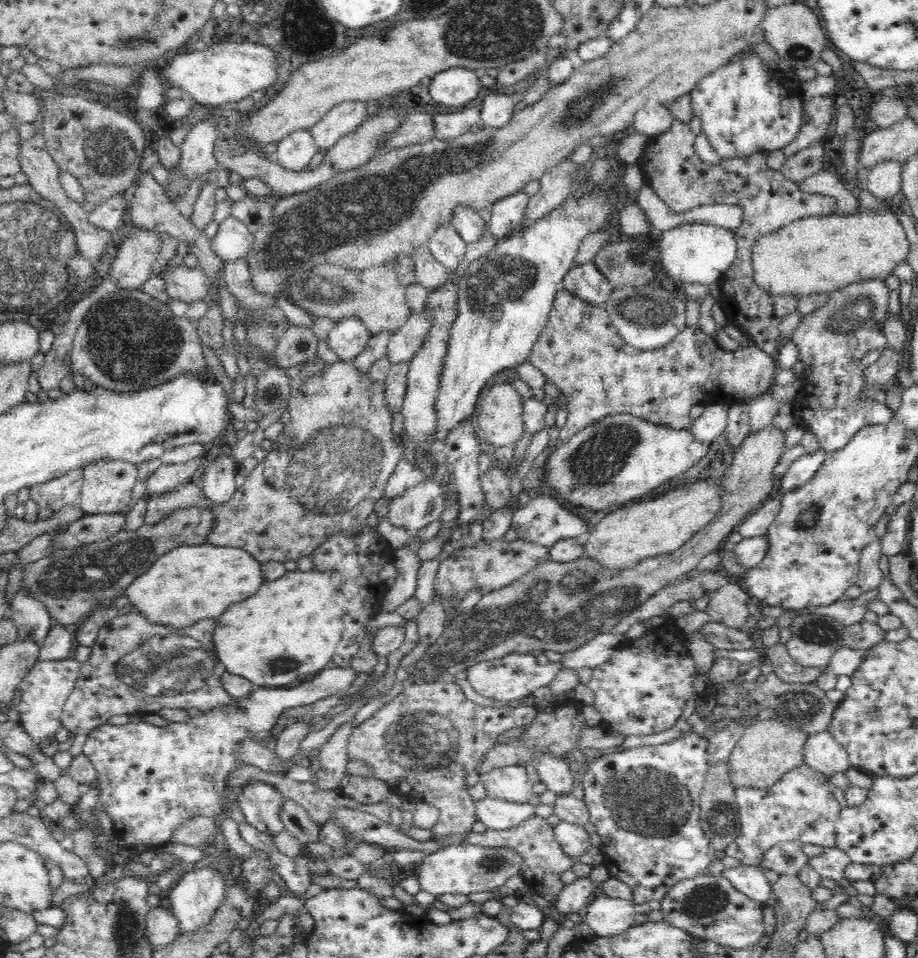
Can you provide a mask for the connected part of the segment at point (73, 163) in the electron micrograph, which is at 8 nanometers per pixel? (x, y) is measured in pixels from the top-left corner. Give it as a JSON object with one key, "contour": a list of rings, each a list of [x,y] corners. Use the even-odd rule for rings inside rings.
{"contour":[[[44,90],[41,97],[44,99],[45,111],[44,135],[45,145],[50,157],[62,171],[68,171],[78,179],[84,189],[86,201],[95,206],[104,203],[108,198],[117,193],[130,193],[136,185],[138,170],[142,162],[142,153],[145,143],[145,126],[136,122],[131,116],[122,114],[120,111],[105,104],[91,102],[79,96],[53,95]]]}

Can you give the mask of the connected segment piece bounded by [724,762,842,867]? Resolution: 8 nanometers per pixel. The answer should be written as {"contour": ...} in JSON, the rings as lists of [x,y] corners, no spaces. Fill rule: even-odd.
{"contour":[[[803,762],[770,788],[736,787],[740,832],[725,848],[725,854],[737,858],[742,865],[759,867],[764,854],[784,841],[798,839],[803,844],[836,847],[836,818],[842,809],[824,776]]]}

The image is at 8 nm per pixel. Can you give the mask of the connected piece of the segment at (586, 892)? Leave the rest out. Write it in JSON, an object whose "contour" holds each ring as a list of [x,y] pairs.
{"contour":[[[588,876],[577,878],[572,883],[564,885],[559,892],[555,907],[562,916],[574,914],[582,907],[586,907],[594,898],[597,894],[597,886]]]}

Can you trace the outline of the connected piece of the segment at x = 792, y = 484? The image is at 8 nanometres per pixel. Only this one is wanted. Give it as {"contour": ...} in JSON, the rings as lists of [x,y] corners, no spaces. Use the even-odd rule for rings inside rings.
{"contour":[[[817,447],[813,453],[804,454],[794,460],[787,472],[779,479],[781,492],[806,484],[820,470],[827,453],[824,449]]]}

